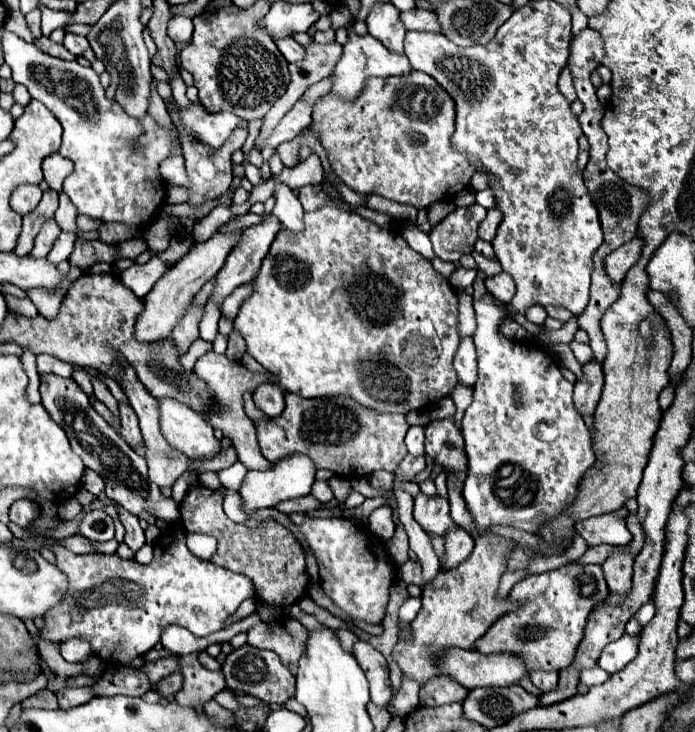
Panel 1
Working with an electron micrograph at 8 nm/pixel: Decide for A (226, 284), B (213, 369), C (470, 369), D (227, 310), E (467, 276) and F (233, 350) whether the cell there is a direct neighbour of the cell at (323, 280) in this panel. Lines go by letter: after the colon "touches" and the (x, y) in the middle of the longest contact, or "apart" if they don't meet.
A: touches (265, 255)
B: touches (273, 376)
C: touches (453, 360)
D: touches (244, 300)
E: touches (452, 286)
F: touches (242, 337)

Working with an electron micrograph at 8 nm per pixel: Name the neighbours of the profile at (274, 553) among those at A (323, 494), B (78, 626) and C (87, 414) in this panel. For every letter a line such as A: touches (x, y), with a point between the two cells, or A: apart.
A: apart
B: touches (237, 573)
C: touches (179, 512)

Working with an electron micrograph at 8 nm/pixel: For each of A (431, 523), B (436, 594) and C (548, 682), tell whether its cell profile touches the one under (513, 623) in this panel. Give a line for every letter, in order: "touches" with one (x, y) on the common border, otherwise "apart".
A: apart
B: touches (497, 619)
C: touches (543, 670)

